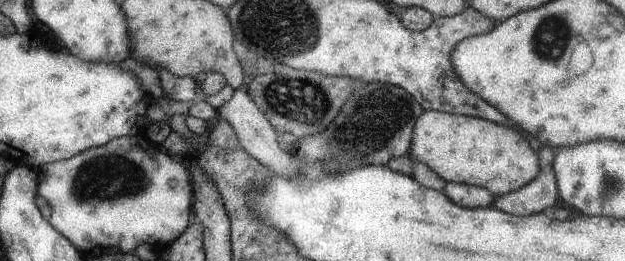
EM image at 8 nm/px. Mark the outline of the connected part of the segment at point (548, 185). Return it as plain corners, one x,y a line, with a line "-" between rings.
542,145
536,152
540,160
538,174
526,185
495,197
492,203
494,209
512,215
532,215
552,207
559,200
557,180
552,167
554,147

